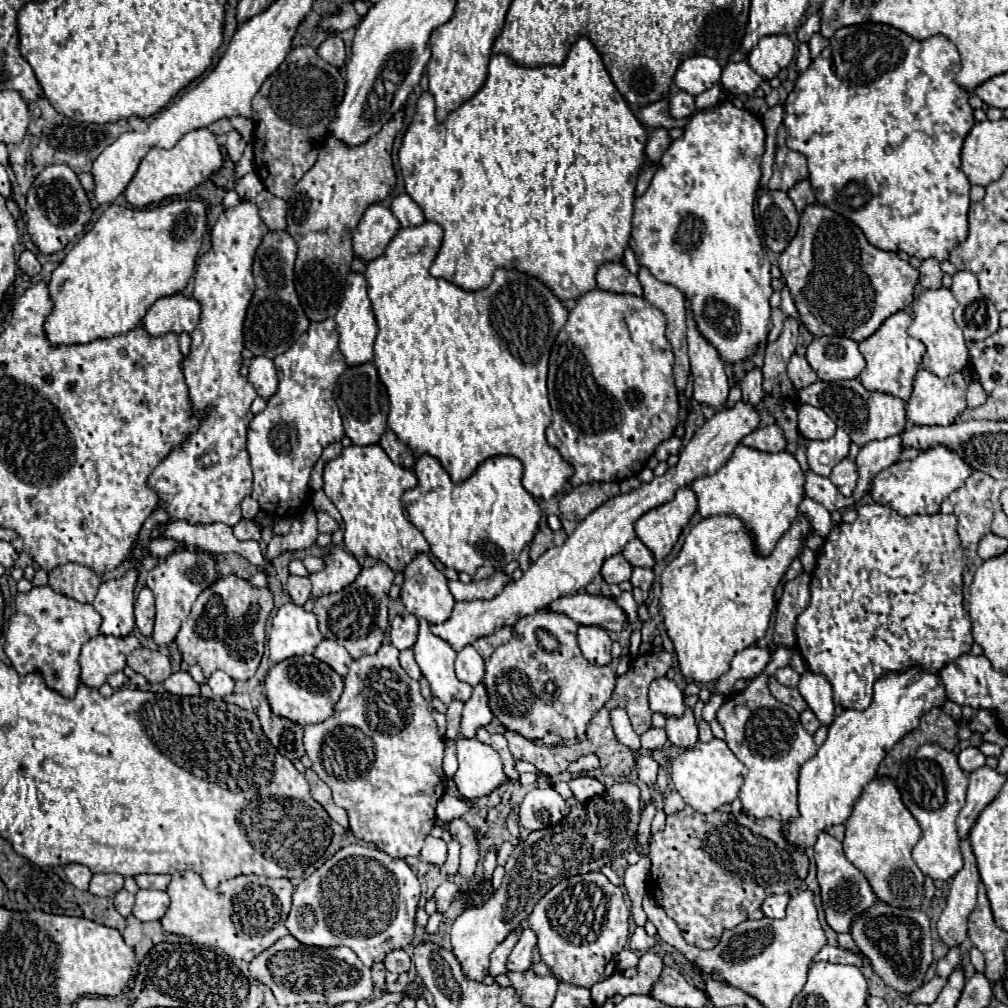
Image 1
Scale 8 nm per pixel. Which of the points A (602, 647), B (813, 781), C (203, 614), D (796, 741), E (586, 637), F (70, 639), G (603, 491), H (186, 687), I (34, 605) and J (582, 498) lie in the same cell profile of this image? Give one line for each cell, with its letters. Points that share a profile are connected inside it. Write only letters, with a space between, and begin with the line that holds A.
A E
B
C
D
F I
G J
H

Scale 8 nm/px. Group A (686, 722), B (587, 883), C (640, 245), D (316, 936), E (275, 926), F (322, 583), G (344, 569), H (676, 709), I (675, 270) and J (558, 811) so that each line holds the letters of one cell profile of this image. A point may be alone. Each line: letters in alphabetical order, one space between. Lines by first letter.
A
B
C I
D
E
F G
H
J

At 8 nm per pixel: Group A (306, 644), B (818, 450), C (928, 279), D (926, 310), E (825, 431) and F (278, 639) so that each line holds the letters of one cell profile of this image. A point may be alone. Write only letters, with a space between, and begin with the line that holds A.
A F
B
C
D
E

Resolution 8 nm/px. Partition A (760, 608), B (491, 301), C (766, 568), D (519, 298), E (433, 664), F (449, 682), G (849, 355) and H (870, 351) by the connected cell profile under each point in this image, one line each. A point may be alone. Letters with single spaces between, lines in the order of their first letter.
A C
B D
E F
G
H

